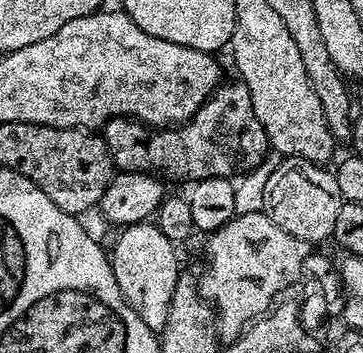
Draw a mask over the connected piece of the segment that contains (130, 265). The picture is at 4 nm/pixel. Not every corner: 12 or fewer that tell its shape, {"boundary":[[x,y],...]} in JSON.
{"boundary":[[150,220],[121,227],[116,284],[150,330],[168,324],[175,243]]}

